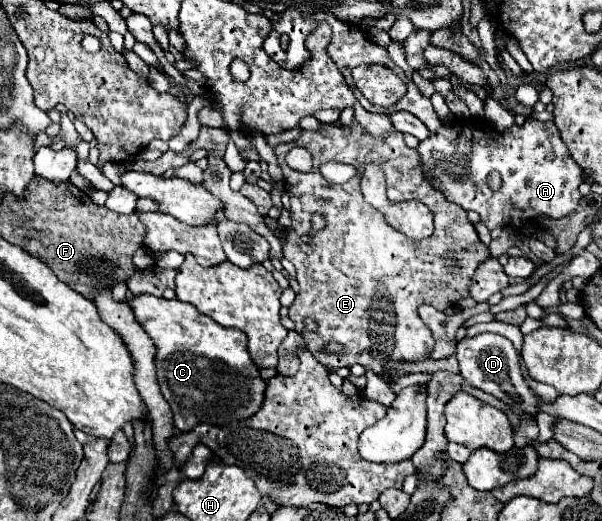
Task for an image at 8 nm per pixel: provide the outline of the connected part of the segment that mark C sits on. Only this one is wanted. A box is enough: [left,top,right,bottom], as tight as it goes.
[128,295,266,431]

